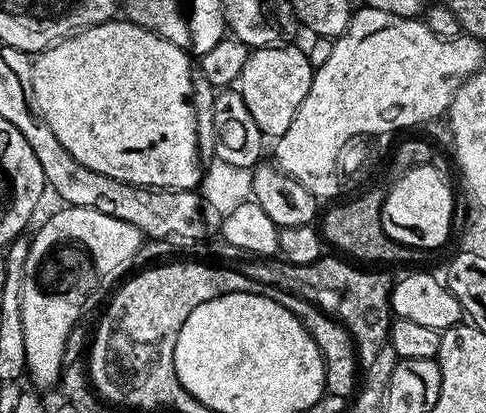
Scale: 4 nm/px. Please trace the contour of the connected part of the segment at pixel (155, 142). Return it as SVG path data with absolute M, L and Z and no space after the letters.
M115 18L51 44L37 53L32 63L34 104L52 134L60 138L60 146L76 162L96 170L96 174L108 174L108 178L145 188L199 187L204 171L202 148L211 147L214 134L209 110L215 89L196 74L191 53L144 30L129 18Z

